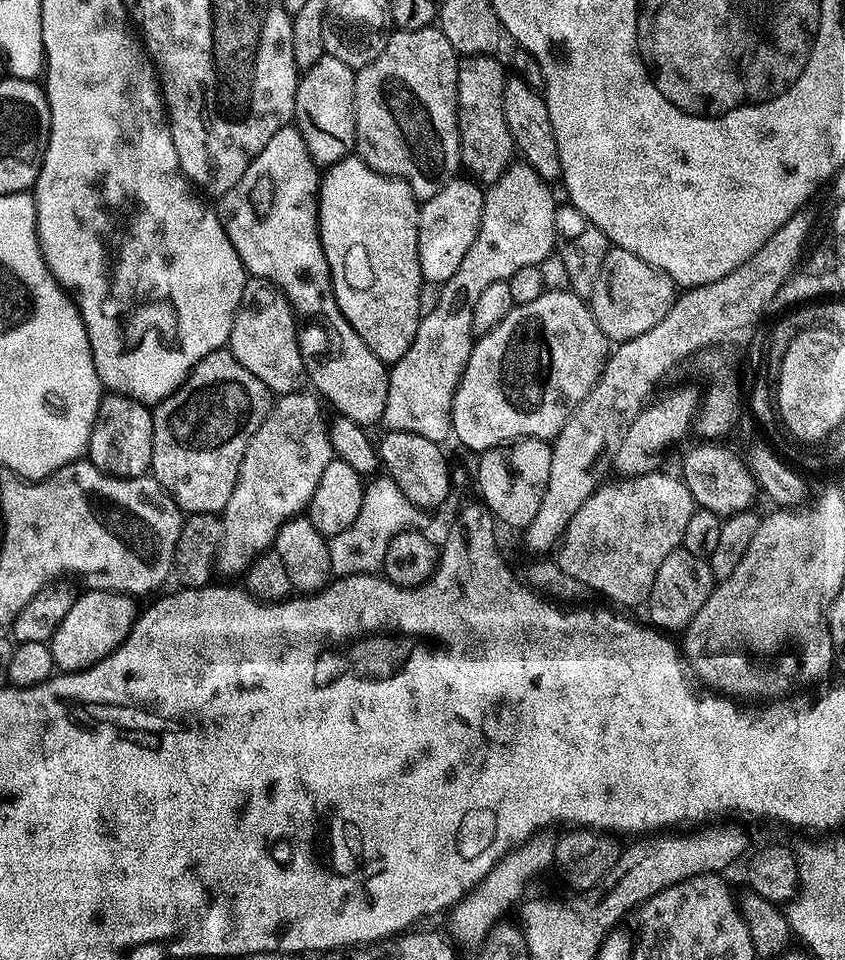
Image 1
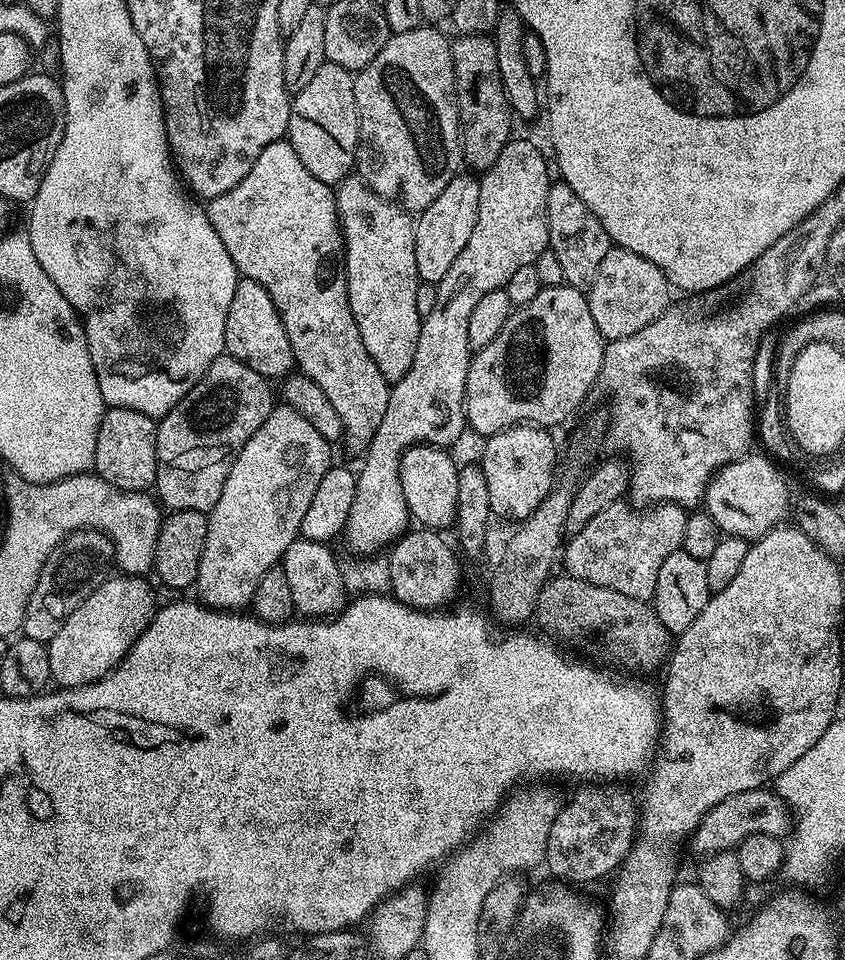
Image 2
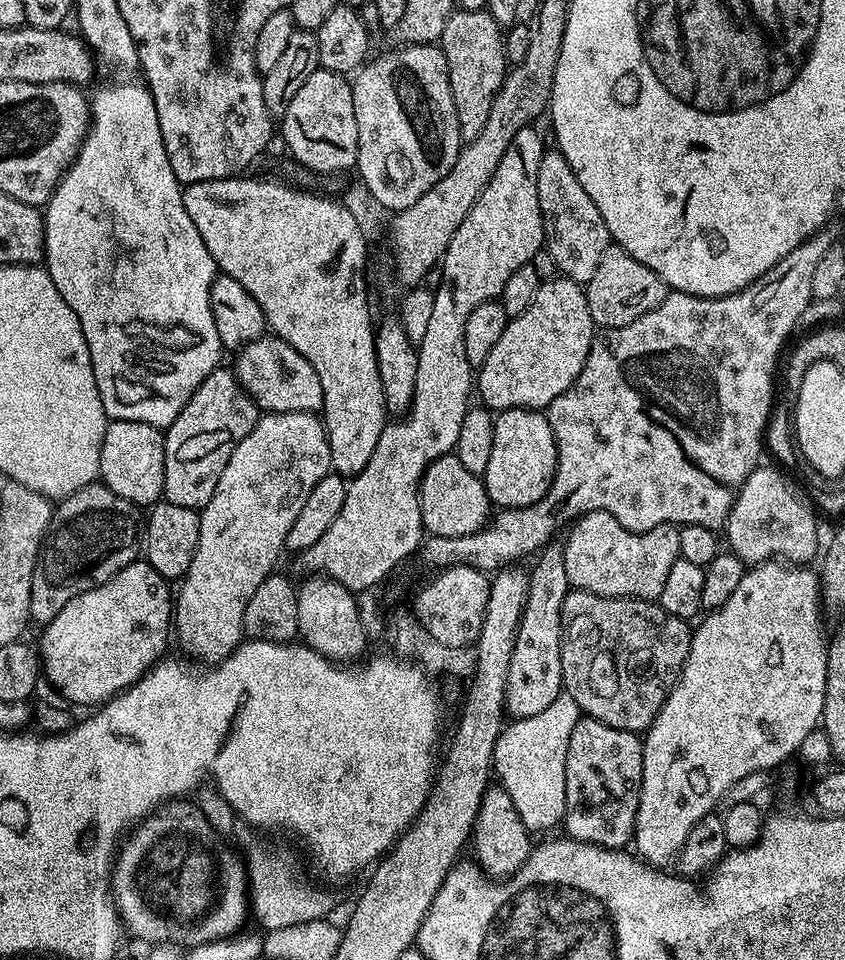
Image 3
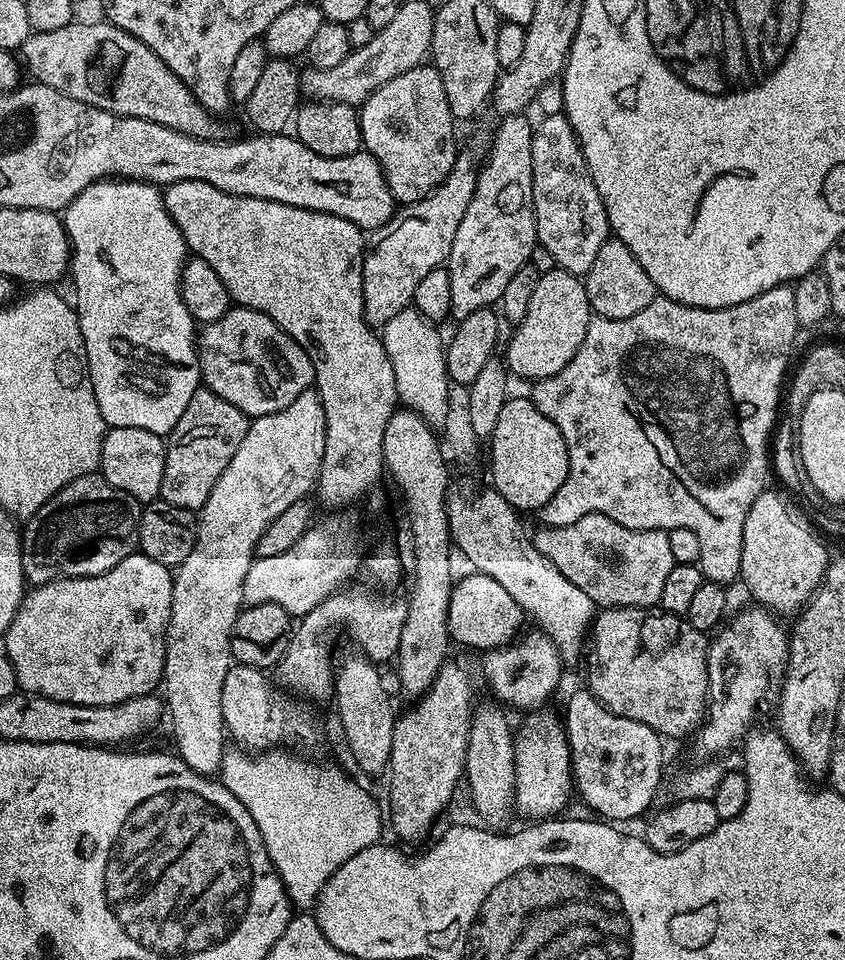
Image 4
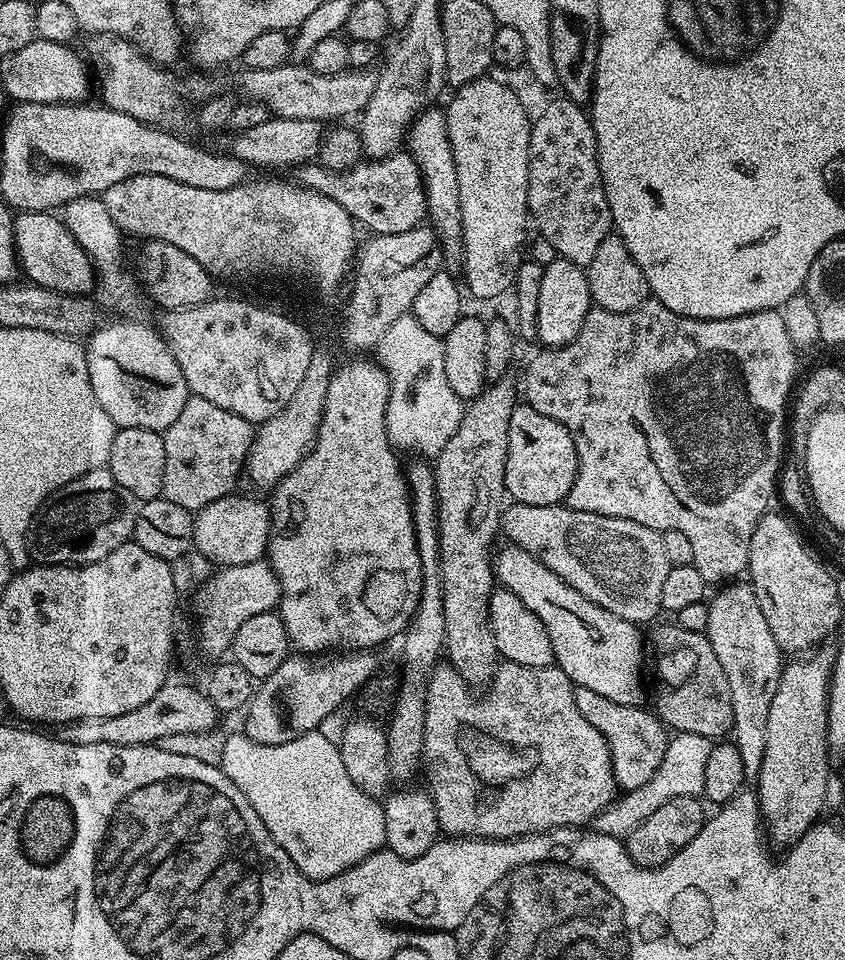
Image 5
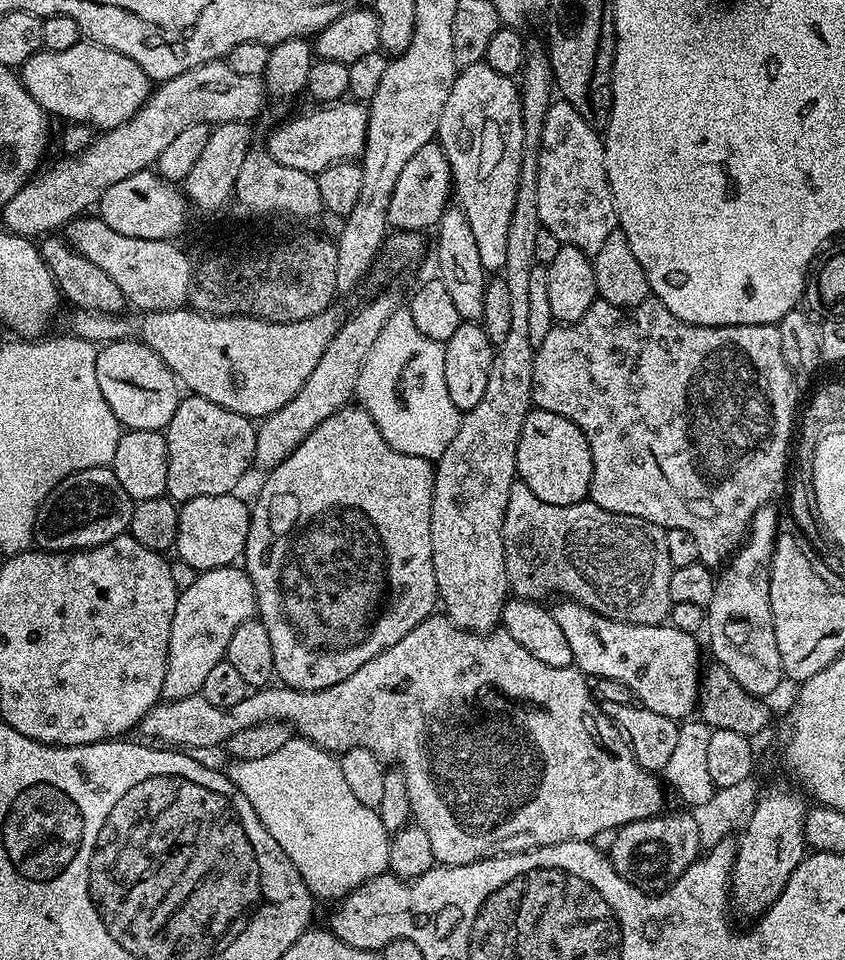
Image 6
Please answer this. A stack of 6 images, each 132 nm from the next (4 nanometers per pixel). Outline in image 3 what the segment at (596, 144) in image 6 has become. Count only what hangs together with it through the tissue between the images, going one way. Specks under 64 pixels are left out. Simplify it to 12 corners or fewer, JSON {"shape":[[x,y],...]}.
{"shape":[[558,150],[538,166],[544,247],[586,286],[610,237]]}

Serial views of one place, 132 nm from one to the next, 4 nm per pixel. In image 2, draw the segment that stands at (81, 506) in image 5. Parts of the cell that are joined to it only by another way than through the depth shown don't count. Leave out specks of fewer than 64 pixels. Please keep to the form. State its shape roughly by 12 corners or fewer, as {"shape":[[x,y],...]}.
{"shape":[[79,528],[42,566],[23,635],[47,646],[113,571],[112,537]]}

